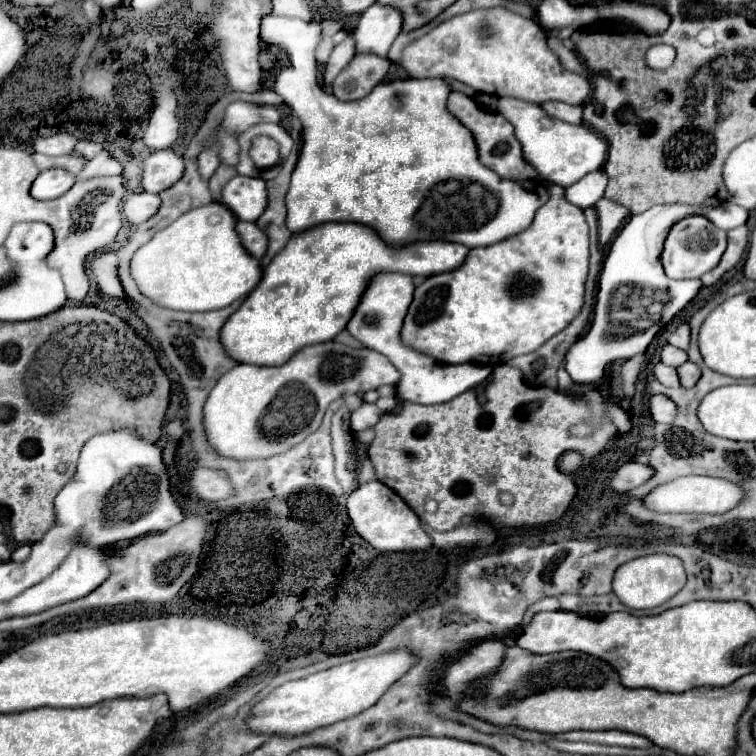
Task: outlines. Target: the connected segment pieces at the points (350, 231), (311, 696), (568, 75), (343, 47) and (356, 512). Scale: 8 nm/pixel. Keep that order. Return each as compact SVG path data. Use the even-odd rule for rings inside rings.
M329 222L319 224L307 232L291 236L289 244L273 258L273 262L265 268L261 282L257 288L245 298L235 314L227 318L221 328L221 342L225 344L225 352L239 364L255 364L255 366L281 366L301 348L311 344L321 344L333 340L341 330L345 330L361 294L369 282L369 278L381 270L403 272L409 276L433 276L441 272L455 270L467 258L469 248L463 244L449 242L417 242L405 248L387 248L375 234L375 230L361 224L345 224L345 222Z
M393 650L371 658L339 664L295 682L287 682L253 706L251 714L245 718L247 730L251 734L299 736L313 732L315 728L331 726L339 720L357 716L359 712L373 706L381 698L381 694L385 694L385 690L415 662L417 658L409 650Z
M505 8L473 10L445 20L421 40L403 50L403 68L413 78L455 78L491 96L513 96L525 102L543 104L559 100L565 104L583 104L591 86L585 76L559 66L557 56L547 46L547 34L541 26Z
M347 34L347 40L335 46L335 50L333 50L333 54L331 54L331 58L329 58L327 66L325 66L325 72L323 72L325 86L333 84L333 80L337 78L337 74L353 60L353 56L355 56L353 38L351 38L351 34Z
M379 480L361 484L357 490L353 490L347 498L347 512L357 534L365 538L377 552L415 552L429 550L433 544L429 534L421 528L419 516L403 502L401 496Z

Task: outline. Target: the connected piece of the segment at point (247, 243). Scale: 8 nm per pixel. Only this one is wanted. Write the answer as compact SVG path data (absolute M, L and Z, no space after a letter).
M237 222L237 234L241 238L243 248L257 260L261 260L267 252L267 236L255 222Z

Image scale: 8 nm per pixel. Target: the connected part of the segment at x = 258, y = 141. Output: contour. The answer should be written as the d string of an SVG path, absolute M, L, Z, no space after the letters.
M257 136L257 138L253 138L253 144L251 144L251 152L249 154L251 154L251 158L253 158L253 162L257 166L269 168L279 158L279 146L269 136Z

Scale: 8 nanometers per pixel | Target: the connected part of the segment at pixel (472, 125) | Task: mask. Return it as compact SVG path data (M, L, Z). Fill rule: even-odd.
M451 92L449 94L447 110L463 126L467 126L471 130L471 134L475 138L475 144L477 144L479 162L483 166L491 168L501 178L509 178L509 180L531 180L531 178L537 178L537 172L523 160L521 144L519 144L519 140L513 134L513 124L509 120L505 120L505 116L501 116L499 112L493 112L493 110L485 110L485 106L475 102L475 98L469 98L469 96L461 94L461 92Z

